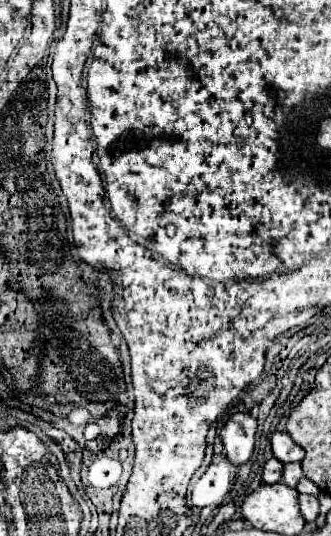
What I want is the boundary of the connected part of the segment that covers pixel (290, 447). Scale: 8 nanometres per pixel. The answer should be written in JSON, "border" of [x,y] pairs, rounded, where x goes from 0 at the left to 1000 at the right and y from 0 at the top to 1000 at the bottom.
{"border":[[[834,804],[816,819],[822,826],[822,841],[828,853],[852,864],[888,864],[888,860],[912,860],[912,853],[924,849],[924,841],[888,826],[888,819],[870,808],[846,808]]]}

